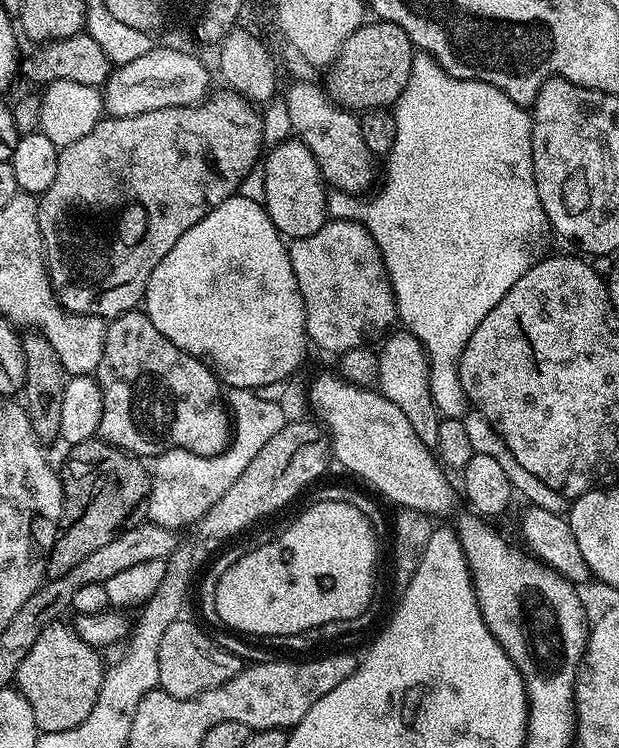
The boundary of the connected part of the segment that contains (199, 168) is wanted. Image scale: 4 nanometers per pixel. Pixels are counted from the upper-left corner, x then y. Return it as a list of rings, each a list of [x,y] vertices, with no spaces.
[[[213,91],[197,104],[146,110],[133,116],[102,118],[94,130],[90,130],[90,134],[59,149],[58,172],[54,174],[54,182],[50,182],[38,200],[38,226],[44,242],[48,279],[52,281],[57,300],[67,312],[111,318],[139,309],[150,282],[150,274],[154,266],[162,262],[160,254],[150,254],[150,260],[140,260],[140,270],[136,270],[136,274],[120,268],[104,274],[104,268],[98,268],[100,260],[92,258],[92,240],[88,240],[92,226],[98,222],[96,216],[108,216],[112,226],[118,226],[118,216],[182,216],[186,226],[194,226],[202,222],[212,208],[226,202],[226,198],[237,195],[239,188],[236,187],[247,178],[256,159],[257,164],[261,159],[264,120],[253,101],[239,92],[223,91]]]

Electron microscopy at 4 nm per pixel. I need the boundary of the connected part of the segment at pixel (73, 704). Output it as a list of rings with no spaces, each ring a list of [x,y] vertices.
[[[67,623],[46,626],[38,634],[38,642],[30,646],[30,654],[18,666],[15,687],[32,708],[40,732],[70,730],[86,722],[86,714],[94,708],[98,690],[104,685],[105,665],[100,665],[101,653],[78,638]]]

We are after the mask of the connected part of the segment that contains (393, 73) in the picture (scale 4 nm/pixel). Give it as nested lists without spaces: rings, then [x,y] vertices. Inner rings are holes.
[[[373,19],[360,25],[350,38],[346,38],[340,51],[332,60],[328,72],[328,88],[326,84],[326,95],[333,104],[339,104],[342,108],[347,108],[353,113],[365,112],[367,108],[388,108],[395,105],[397,98],[402,94],[402,90],[408,81],[410,70],[412,69],[412,58],[414,55],[414,45],[412,39],[398,26],[389,20]]]

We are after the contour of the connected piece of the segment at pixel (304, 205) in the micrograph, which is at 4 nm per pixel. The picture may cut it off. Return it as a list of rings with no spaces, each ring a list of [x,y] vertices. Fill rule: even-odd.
[[[292,139],[278,145],[269,154],[268,161],[267,156],[263,161],[265,164],[262,203],[281,236],[289,241],[301,240],[317,232],[326,223],[328,211],[328,192],[314,154],[310,154],[303,140]]]

